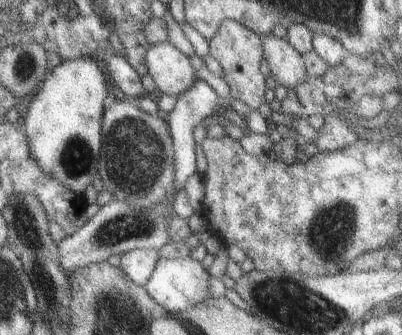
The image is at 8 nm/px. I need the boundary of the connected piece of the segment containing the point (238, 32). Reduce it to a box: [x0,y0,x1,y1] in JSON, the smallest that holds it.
[208,20,264,110]

